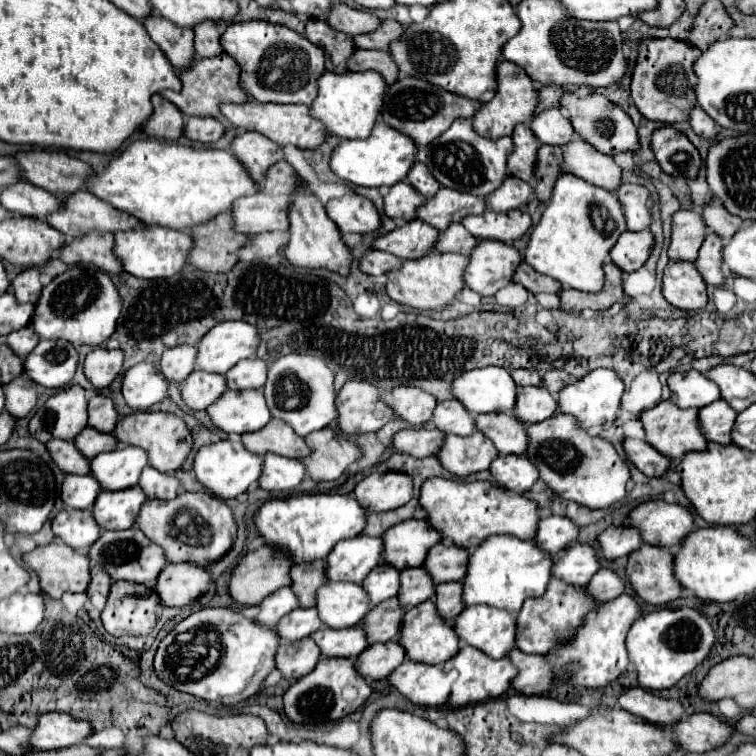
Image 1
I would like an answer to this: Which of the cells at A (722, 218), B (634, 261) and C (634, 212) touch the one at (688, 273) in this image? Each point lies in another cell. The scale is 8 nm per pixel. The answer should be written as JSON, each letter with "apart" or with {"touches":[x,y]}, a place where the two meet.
{"A":"apart","B":"apart","C":"apart"}

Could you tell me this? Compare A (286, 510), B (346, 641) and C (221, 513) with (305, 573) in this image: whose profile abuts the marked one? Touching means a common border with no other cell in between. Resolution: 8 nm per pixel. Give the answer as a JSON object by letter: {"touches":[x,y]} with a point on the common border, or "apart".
{"A":{"touches":[308,561]},"B":"apart","C":"apart"}

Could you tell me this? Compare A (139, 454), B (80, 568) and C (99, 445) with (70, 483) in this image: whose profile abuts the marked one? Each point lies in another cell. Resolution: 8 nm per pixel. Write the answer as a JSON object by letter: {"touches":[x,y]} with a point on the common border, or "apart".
{"A":{"touches":[97,479]},"B":"apart","C":"apart"}

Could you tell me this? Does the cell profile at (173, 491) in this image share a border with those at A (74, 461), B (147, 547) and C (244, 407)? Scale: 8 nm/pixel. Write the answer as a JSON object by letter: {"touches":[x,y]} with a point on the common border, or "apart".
{"A":"apart","B":"apart","C":"apart"}

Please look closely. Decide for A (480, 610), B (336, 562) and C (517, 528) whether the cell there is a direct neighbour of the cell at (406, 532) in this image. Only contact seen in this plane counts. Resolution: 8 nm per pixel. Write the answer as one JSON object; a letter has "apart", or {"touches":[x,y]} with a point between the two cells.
{"A":"apart","B":{"touches":[383,549]},"C":{"touches":[435,528]}}

